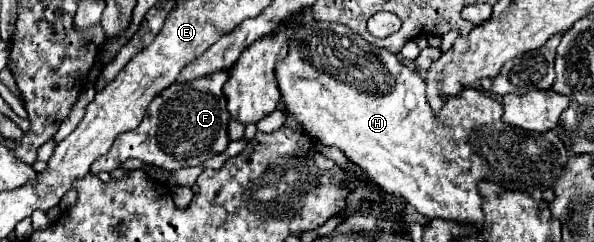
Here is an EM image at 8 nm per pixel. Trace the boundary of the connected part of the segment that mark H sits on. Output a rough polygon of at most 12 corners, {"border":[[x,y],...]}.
{"border":[[296,28],[286,112],[428,218],[542,198],[568,150],[350,28]]}

